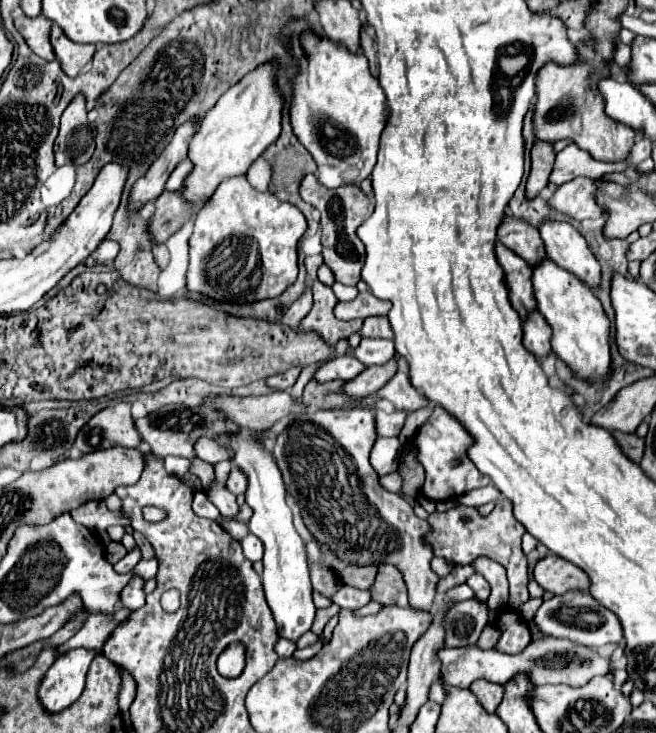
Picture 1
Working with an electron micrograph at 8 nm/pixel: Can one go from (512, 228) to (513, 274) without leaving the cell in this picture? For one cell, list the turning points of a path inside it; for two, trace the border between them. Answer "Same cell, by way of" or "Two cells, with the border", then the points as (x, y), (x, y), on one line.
Two cells, with the border (498, 241), (514, 251), (514, 253), (517, 253), (533, 268)

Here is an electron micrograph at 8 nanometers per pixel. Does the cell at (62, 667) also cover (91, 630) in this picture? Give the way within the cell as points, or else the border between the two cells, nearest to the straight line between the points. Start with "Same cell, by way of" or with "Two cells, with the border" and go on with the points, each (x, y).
Two cells, with the border (58, 655), (67, 653), (68, 651), (70, 651), (70, 649), (75, 649), (78, 647), (103, 650)

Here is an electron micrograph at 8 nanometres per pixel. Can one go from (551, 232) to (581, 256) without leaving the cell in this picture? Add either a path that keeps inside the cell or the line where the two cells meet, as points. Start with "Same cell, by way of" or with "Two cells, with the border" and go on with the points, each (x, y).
Same cell, by way of (567, 240)

